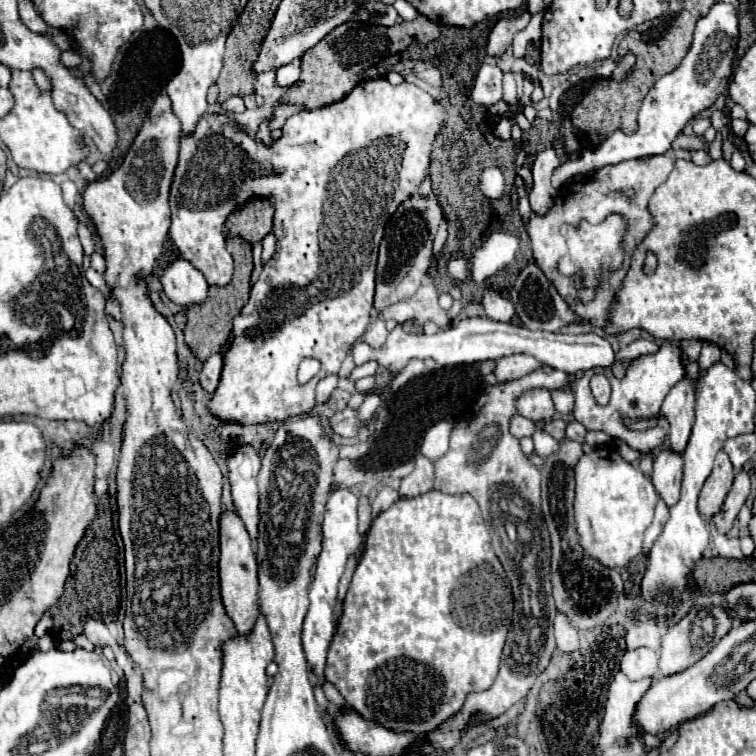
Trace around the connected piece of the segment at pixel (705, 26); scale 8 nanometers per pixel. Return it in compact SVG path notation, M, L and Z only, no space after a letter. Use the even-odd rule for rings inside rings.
M717 2L715 6L711 6L711 10L703 18L699 18L699 22L695 26L695 38L693 38L693 44L691 44L687 56L683 58L683 62L673 72L661 76L653 84L649 94L645 96L641 110L639 110L637 132L625 134L625 132L617 130L607 140L603 140L597 148L585 148L577 160L569 160L555 170L553 186L559 190L563 184L567 184L575 178L585 178L603 166L615 166L625 160L637 160L637 158L645 158L645 156L665 154L671 148L673 140L683 132L687 122L691 118L695 118L699 112L713 106L715 100L719 98L719 92L723 94L723 90L729 84L729 78L733 74L731 64L735 58L738 38L737 8L727 2ZM703 66L707 66L709 72L705 70L705 74L703 74Z

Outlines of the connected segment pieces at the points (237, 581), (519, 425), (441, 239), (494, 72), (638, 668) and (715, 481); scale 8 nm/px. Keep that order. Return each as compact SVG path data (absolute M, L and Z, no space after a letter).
M223 508L219 518L219 548L221 548L221 556L219 556L221 600L229 618L235 622L237 632L243 634L243 630L251 630L251 622L255 622L255 614L259 614L257 560L241 518L235 512L229 512L227 508Z
M515 414L515 416L511 418L511 434L513 434L515 438L531 436L531 434L533 434L533 430L535 430L535 422L531 422L531 420L523 418L521 414Z
M444 217L443 223L440 224L438 232L433 240L433 254L431 256L430 265L434 260L435 254L439 253L442 250L447 240L448 227L449 227L449 221L446 217Z
M483 64L479 68L479 74L475 78L475 86L473 86L473 92L471 92L473 102L481 104L481 106L489 106L489 104L499 102L503 98L501 78L503 78L503 72L501 72L499 66Z
M637 648L637 650L627 650L623 660L621 660L621 670L631 678L631 680L639 680L639 678L647 678L647 676L657 676L659 668L659 656L657 652L649 650L649 648Z
M721 450L715 458L715 468L713 468L711 476L707 478L707 482L701 490L701 496L699 496L701 516L713 518L721 510L723 500L725 500L727 492L731 490L733 478L735 478L735 470L733 470L727 454Z

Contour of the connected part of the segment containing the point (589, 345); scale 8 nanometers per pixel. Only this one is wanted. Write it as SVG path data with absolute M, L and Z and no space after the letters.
M487 316L455 320L455 322L451 322L449 328L439 330L435 334L407 334L402 325L397 324L389 332L383 348L379 348L379 350L369 348L365 342L357 342L355 348L353 348L353 360L355 360L357 366L361 366L367 360L377 360L391 374L397 374L413 358L419 358L419 360L433 358L439 366L457 366L457 364L483 362L483 360L489 360L489 358L497 360L497 358L503 358L503 356L523 352L523 354L535 356L537 360L541 360L543 364L547 364L555 370L575 374L579 370L611 368L615 364L617 354L611 348L611 344L605 338L601 338L604 337L601 332L603 332L602 328L582 324L566 326L555 333L533 332L525 326L495 322Z

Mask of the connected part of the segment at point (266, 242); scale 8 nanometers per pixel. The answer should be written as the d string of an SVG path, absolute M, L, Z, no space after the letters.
M269 232L265 238L263 238L263 256L261 256L261 262L267 262L275 252L275 234Z

